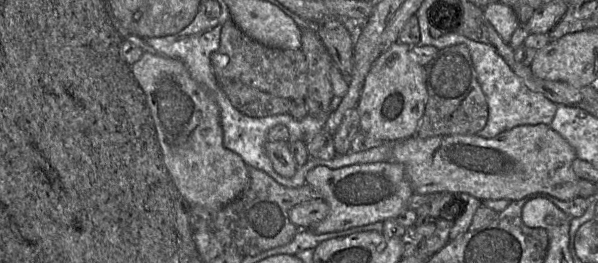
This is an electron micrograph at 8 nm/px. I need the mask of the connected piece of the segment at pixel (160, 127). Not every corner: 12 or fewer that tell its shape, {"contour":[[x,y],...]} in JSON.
{"contour":[[185,64],[130,66],[172,183],[220,209],[248,181]]}

